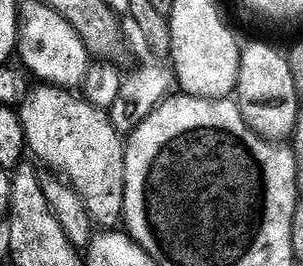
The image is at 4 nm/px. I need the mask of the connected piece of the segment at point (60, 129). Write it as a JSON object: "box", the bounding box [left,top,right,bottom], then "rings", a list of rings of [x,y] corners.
{"box":[17,82,125,230],"rings":[[[39,82],[31,93],[22,97],[17,111],[21,118],[21,126],[25,130],[25,138],[30,155],[49,164],[56,173],[62,174],[69,181],[75,193],[83,199],[87,212],[96,225],[111,230],[115,223],[123,220],[123,203],[125,202],[125,140],[116,132],[108,113],[98,110],[92,103],[79,102],[66,87]]]}

